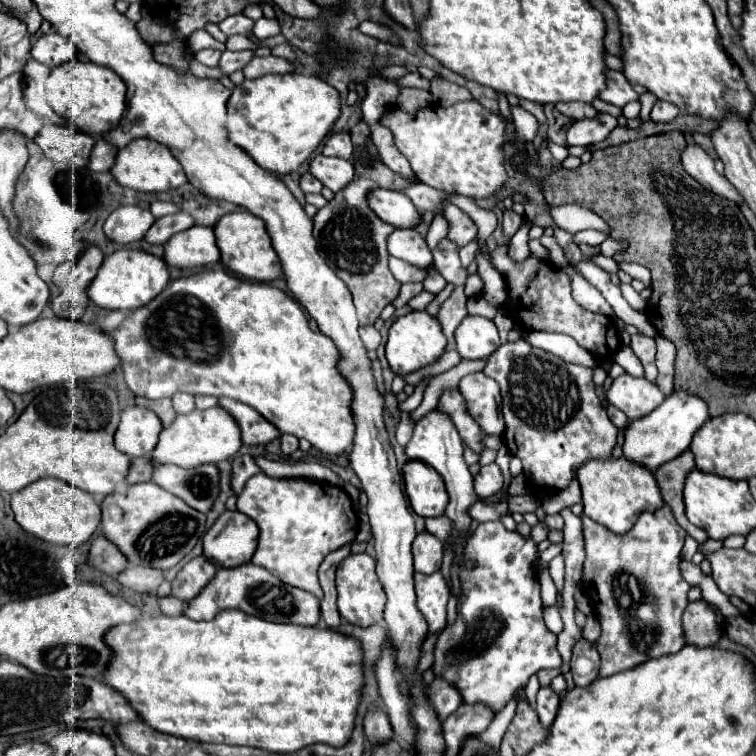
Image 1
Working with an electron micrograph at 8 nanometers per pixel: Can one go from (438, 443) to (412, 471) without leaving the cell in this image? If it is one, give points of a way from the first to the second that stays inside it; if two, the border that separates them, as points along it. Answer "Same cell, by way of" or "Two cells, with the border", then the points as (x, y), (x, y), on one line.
Two cells, with the border (405, 460), (426, 462), (443, 477), (450, 496), (445, 515)

